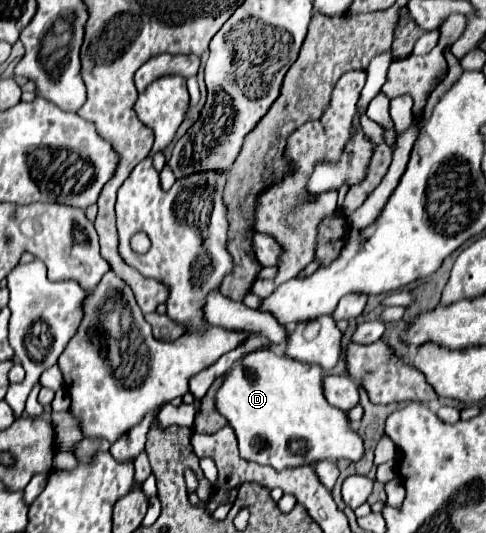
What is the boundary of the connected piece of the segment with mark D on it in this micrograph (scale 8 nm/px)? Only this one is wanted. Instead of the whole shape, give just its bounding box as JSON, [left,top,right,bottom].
[217,350,365,470]

